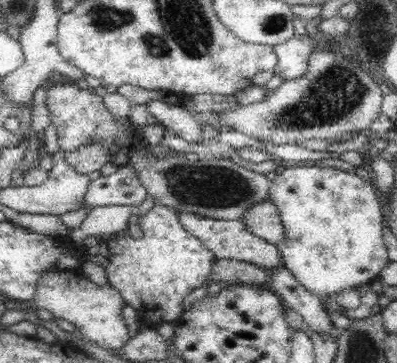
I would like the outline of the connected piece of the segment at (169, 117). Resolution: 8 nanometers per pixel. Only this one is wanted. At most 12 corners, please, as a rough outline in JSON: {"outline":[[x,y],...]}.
{"outline":[[155,98],[143,104],[170,133],[202,140],[201,127],[182,104]]}

